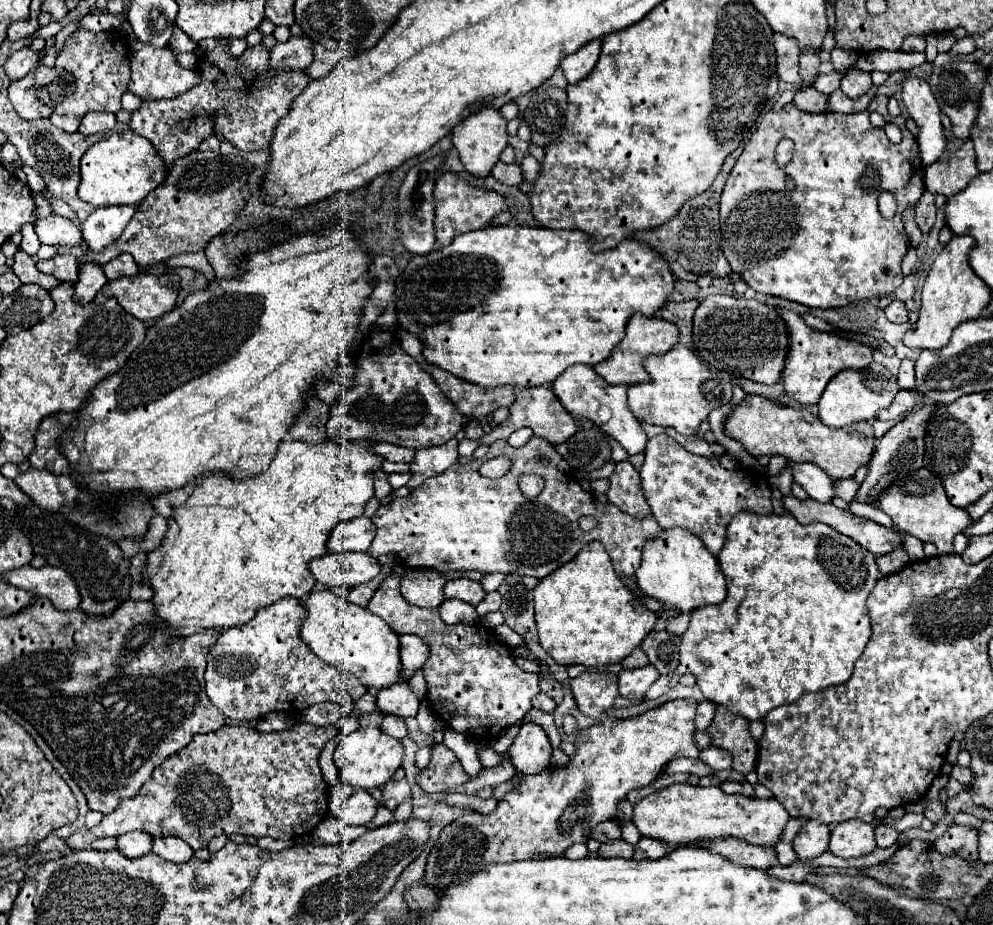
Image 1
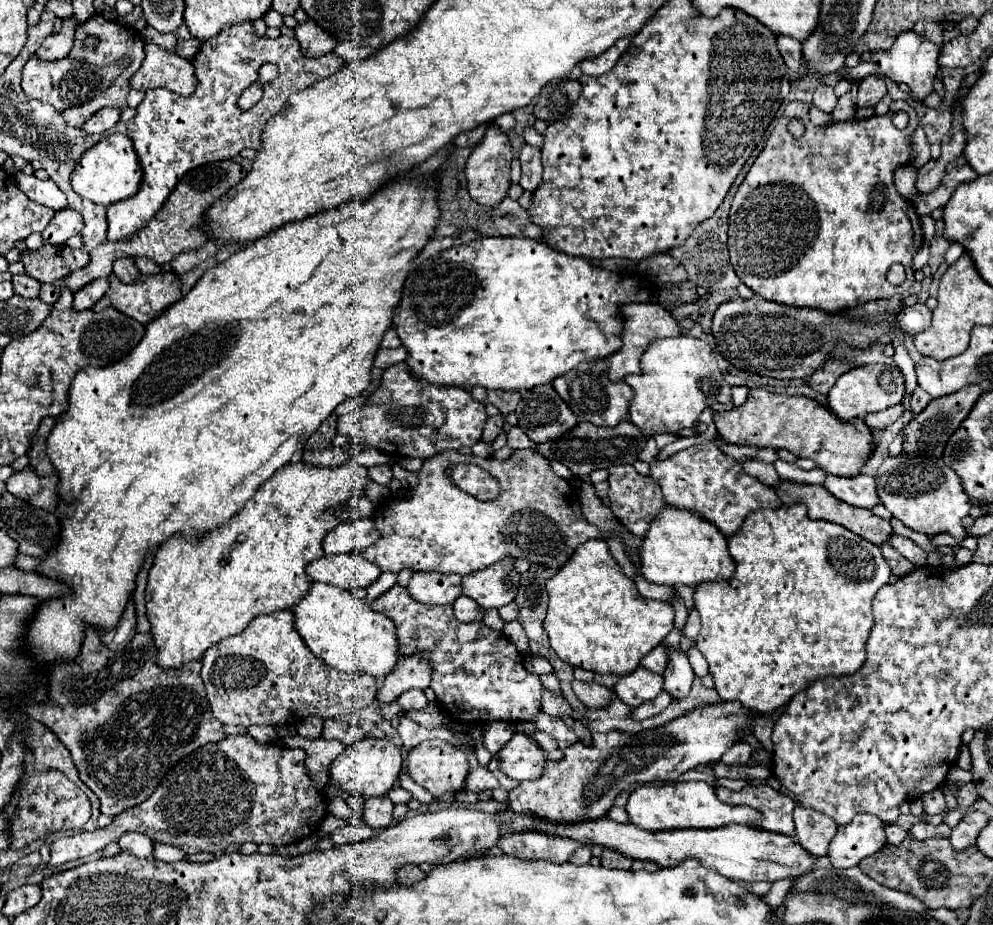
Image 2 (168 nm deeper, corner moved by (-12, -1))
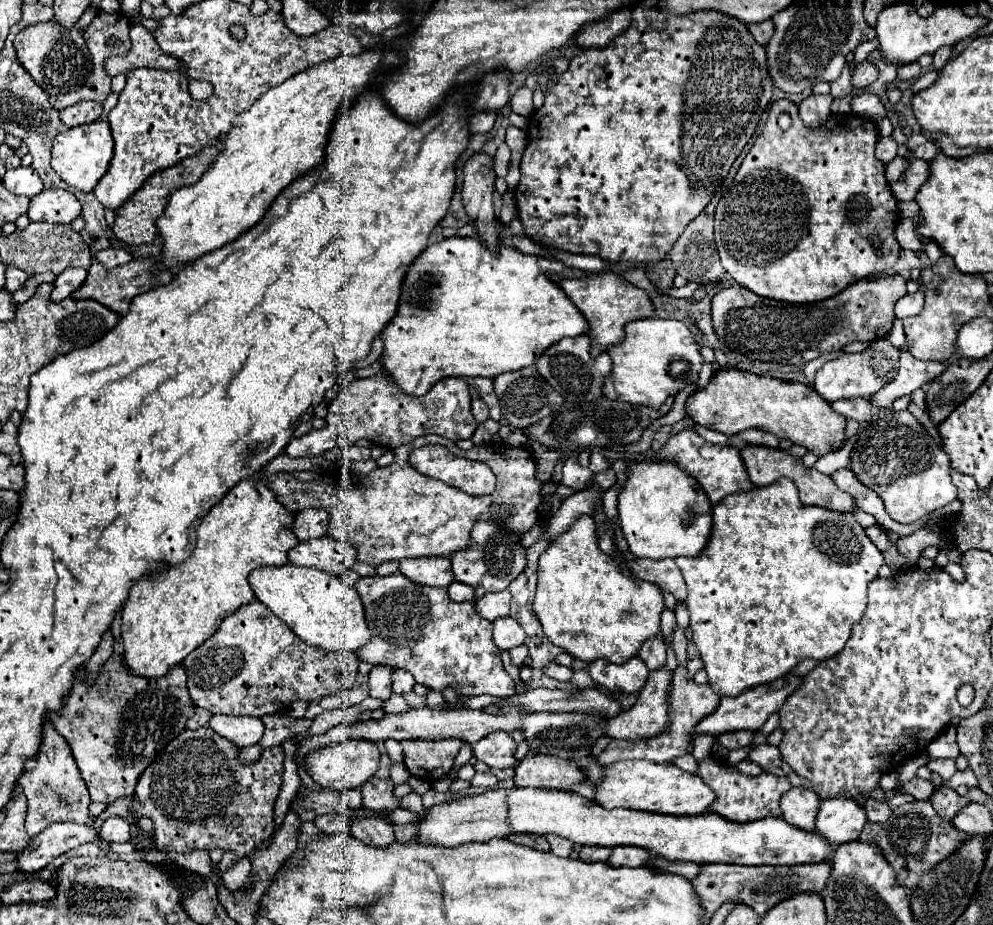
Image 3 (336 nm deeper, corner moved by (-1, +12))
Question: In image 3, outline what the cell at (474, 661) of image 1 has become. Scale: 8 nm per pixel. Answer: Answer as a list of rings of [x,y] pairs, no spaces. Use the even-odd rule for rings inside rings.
[[[392,573],[388,577],[372,575],[372,577],[360,577],[356,583],[356,591],[360,593],[360,599],[366,609],[366,619],[372,631],[372,639],[368,645],[360,647],[356,655],[360,661],[368,661],[372,665],[386,663],[392,667],[402,667],[410,671],[416,679],[416,683],[426,685],[432,691],[444,691],[446,687],[452,687],[458,697],[478,697],[478,695],[514,695],[514,679],[508,675],[508,671],[502,665],[502,649],[496,647],[492,639],[492,621],[478,615],[472,601],[456,603],[448,597],[446,589],[438,587],[424,587],[418,583],[412,583],[402,573]]]

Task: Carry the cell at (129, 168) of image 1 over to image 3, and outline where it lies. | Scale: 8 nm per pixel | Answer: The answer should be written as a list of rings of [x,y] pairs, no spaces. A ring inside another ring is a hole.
[[[94,121],[88,125],[78,125],[74,129],[68,129],[60,135],[56,135],[52,143],[52,169],[72,187],[80,191],[94,191],[96,183],[106,175],[110,161],[112,161],[112,151],[114,151],[114,139],[110,133],[110,127],[106,121]]]

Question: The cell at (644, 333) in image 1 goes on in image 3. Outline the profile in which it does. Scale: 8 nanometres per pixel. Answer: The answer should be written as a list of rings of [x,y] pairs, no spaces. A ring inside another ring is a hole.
[[[592,273],[586,279],[562,279],[560,277],[560,287],[590,323],[590,339],[592,339],[590,355],[592,357],[604,353],[606,347],[610,345],[622,343],[626,335],[624,331],[626,323],[634,319],[654,317],[654,305],[650,301],[650,295],[644,289],[634,287],[632,283],[628,283],[616,273]]]

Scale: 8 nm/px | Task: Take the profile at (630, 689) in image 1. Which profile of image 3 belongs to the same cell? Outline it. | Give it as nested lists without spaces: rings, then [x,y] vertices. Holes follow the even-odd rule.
[[[632,657],[622,665],[612,665],[600,659],[590,663],[588,673],[598,685],[606,687],[612,693],[622,693],[622,695],[640,691],[648,679],[648,667],[640,657]]]

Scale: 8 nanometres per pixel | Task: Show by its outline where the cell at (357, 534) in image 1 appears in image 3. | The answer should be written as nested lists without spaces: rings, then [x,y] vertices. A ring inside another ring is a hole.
[[[304,509],[296,513],[292,529],[300,541],[324,537],[328,535],[328,513],[324,509]]]

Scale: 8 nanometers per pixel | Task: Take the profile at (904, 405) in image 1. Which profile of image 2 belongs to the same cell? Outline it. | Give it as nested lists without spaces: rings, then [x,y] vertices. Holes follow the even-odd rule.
[[[899,404],[899,406],[895,406],[895,408],[887,408],[887,410],[883,410],[883,412],[875,412],[875,414],[871,414],[871,416],[865,416],[863,418],[863,422],[871,428],[871,430],[885,430],[887,426],[891,426],[901,414],[903,414],[903,404]]]

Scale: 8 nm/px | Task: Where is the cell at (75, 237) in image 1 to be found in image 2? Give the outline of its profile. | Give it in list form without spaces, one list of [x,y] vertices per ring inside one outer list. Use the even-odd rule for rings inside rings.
[[[63,208],[57,210],[47,228],[43,230],[43,240],[47,244],[65,244],[71,236],[83,230],[83,216],[77,210]]]

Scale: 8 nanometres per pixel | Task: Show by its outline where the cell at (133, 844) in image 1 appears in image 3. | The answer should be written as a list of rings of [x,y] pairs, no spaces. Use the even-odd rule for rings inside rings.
[[[110,817],[100,829],[100,837],[108,843],[126,843],[130,841],[130,825],[122,817]]]

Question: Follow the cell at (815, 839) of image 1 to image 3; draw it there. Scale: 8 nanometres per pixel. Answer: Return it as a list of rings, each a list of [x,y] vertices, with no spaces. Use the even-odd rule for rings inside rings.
[[[792,787],[780,799],[782,819],[802,831],[816,831],[816,815],[818,815],[820,799],[814,791],[804,787]]]

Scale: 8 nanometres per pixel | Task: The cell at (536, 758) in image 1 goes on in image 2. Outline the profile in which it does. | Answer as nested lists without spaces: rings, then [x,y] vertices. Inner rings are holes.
[[[513,734],[513,738],[497,752],[497,758],[499,758],[499,770],[505,776],[509,776],[513,780],[519,780],[519,782],[539,778],[543,774],[543,764],[547,762],[545,756],[543,756],[541,746],[537,746],[535,742],[531,742],[525,734]]]

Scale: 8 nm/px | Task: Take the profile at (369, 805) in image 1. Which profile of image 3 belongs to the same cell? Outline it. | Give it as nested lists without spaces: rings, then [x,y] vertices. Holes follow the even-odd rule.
[[[370,777],[362,787],[362,807],[374,809],[374,811],[384,811],[384,809],[396,809],[398,799],[392,795],[394,783],[390,779],[378,779]]]

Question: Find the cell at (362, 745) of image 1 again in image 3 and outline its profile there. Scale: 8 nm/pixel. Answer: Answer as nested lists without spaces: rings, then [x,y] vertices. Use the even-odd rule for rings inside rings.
[[[350,739],[344,743],[320,747],[320,751],[312,751],[306,759],[308,763],[308,773],[310,777],[324,789],[334,789],[334,791],[346,791],[346,789],[356,789],[360,787],[366,779],[370,779],[378,765],[380,765],[380,751],[378,745],[368,741],[368,739]]]

